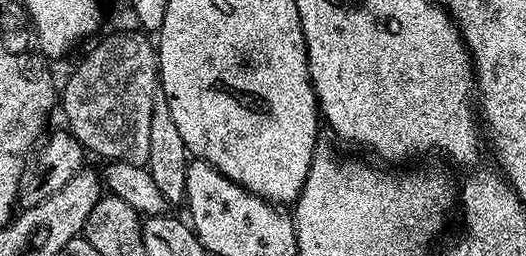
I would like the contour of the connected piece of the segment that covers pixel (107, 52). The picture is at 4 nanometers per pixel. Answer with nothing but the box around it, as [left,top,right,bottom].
[60,32,160,165]

